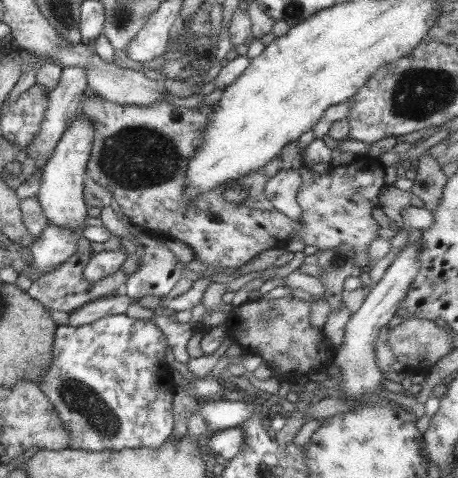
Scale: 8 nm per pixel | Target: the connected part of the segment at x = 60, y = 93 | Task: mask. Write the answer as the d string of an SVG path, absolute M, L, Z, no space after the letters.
M65 66L61 69L59 83L55 85L55 88L49 90L43 121L39 125L39 133L33 137L33 141L29 143L29 149L26 152L26 155L39 165L44 164L47 158L50 157L53 146L59 142L65 126L69 126L69 120L78 114L81 105L81 94L83 94L86 87L87 74L83 70L83 66Z

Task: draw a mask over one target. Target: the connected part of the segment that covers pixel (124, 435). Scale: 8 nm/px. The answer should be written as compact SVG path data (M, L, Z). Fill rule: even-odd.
M126 314L99 318L90 324L71 327L56 325L51 346L51 362L38 380L41 390L69 432L68 448L90 452L122 449L158 450L173 430L171 401L175 391L171 369L165 367L163 353L169 347L161 330L149 319L133 320Z

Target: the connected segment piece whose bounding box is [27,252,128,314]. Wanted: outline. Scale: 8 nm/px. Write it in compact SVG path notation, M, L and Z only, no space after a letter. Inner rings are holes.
M73 253L53 271L47 271L38 279L34 278L27 293L47 311L61 311L70 314L87 302L93 302L99 297L115 296L115 292L120 293L122 291L128 275L121 270L117 270L113 274L97 280L97 282L83 280L83 269L87 266L88 260L87 254Z

